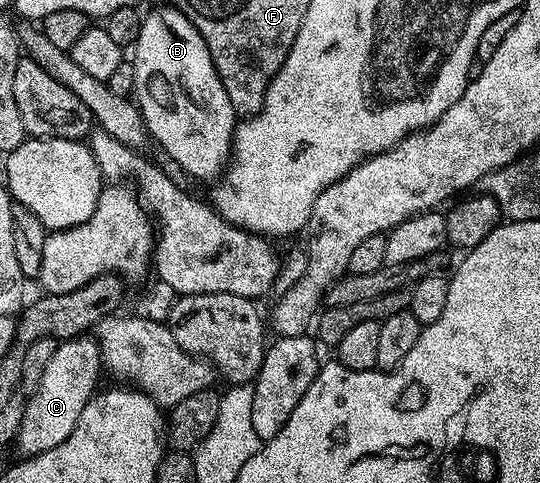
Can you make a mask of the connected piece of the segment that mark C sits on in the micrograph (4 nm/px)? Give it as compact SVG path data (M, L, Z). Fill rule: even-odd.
M83 334L63 339L59 343L56 354L52 354L44 375L40 377L40 386L26 401L16 437L16 445L23 457L44 454L44 450L60 446L60 442L64 442L64 438L76 430L76 422L80 422L84 406L88 406L88 402L96 395L98 375L101 377L103 372L97 339Z

